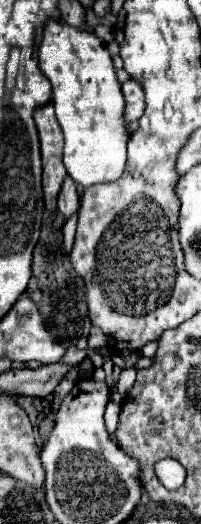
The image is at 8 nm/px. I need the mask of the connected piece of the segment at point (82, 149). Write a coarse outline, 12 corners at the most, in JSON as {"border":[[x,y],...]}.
{"border":[[51,20],[63,164],[83,188],[117,182],[131,132],[105,42]]}

